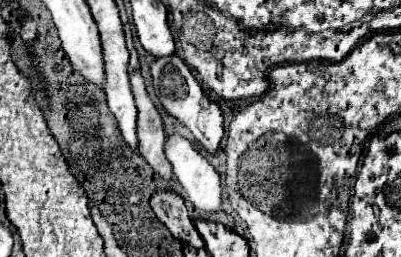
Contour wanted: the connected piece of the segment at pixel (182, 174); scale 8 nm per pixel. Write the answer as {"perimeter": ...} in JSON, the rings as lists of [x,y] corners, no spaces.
{"perimeter":[[[179,134],[167,136],[165,156],[173,166],[173,176],[181,182],[195,208],[207,212],[221,208],[219,174],[187,138]]]}

